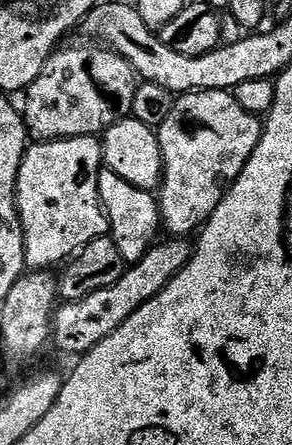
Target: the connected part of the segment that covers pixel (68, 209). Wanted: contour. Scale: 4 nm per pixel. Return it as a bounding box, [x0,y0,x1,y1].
[17,135,108,271]

